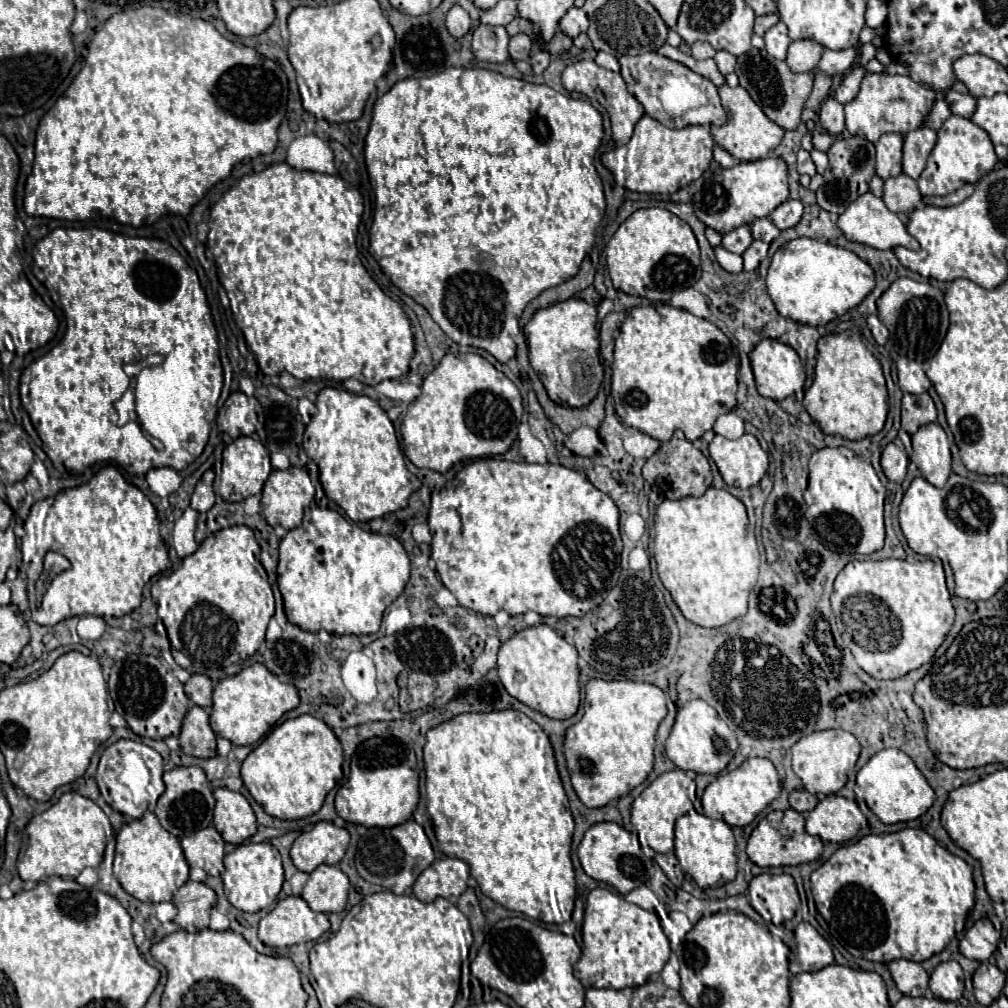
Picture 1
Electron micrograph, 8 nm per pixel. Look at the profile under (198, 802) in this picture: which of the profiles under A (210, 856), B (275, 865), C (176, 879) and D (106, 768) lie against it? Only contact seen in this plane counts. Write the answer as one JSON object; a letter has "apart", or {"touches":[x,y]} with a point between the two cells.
{"A":{"touches":[195,831]},"B":"apart","C":{"touches":[163,826]},"D":{"touches":[163,791]}}

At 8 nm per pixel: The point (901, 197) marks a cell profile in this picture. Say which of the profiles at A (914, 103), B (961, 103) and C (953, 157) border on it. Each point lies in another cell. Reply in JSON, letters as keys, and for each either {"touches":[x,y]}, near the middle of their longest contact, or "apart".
{"A":"apart","B":"apart","C":{"touches":[918,188]}}

